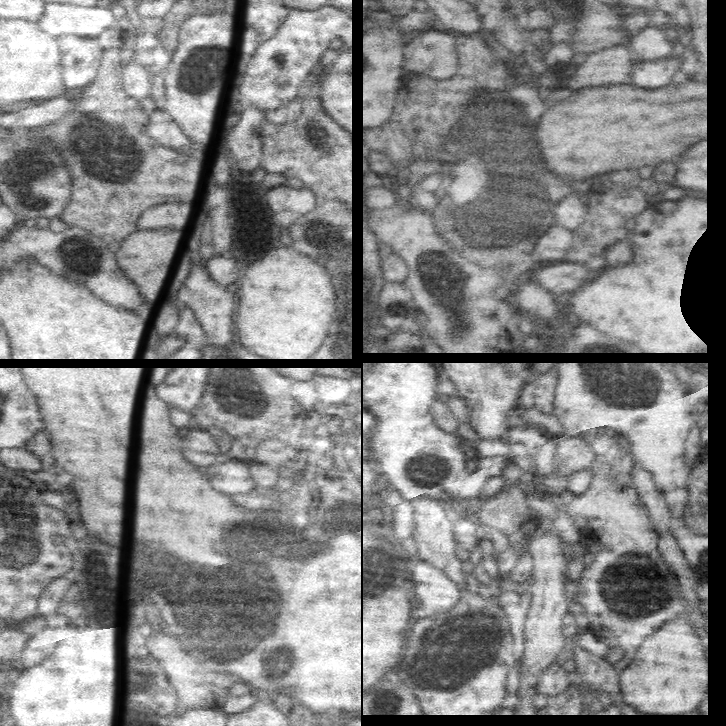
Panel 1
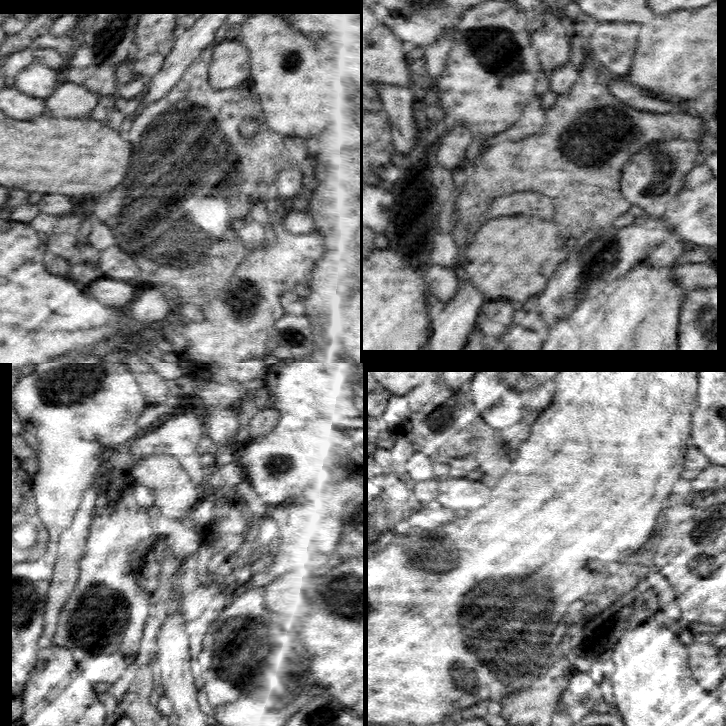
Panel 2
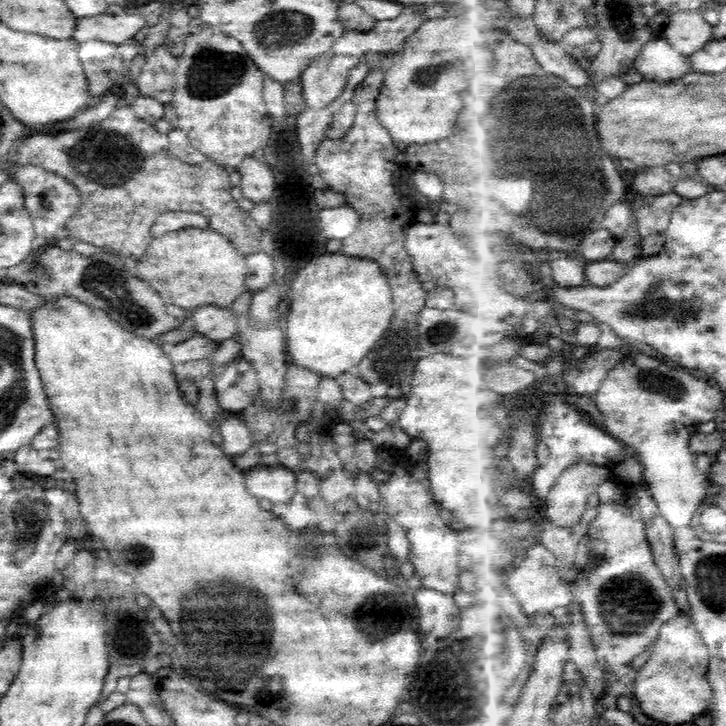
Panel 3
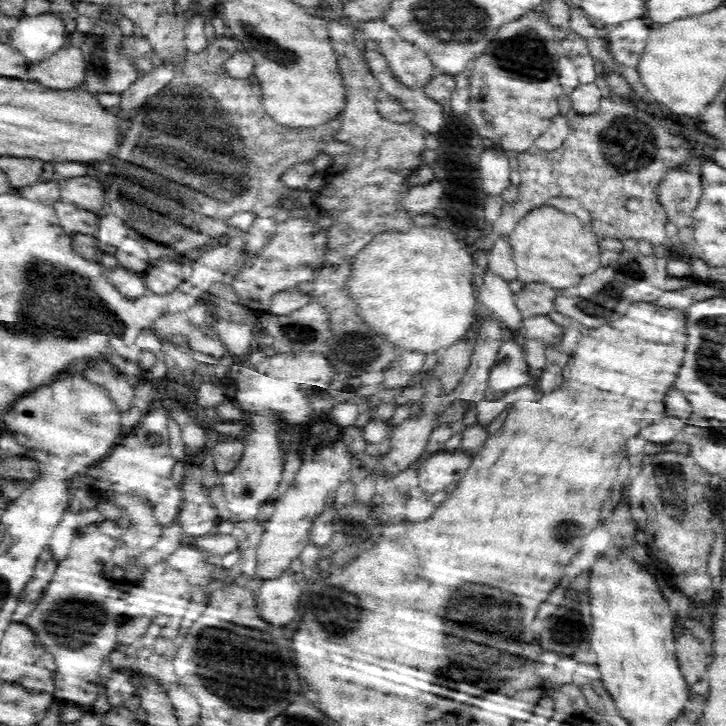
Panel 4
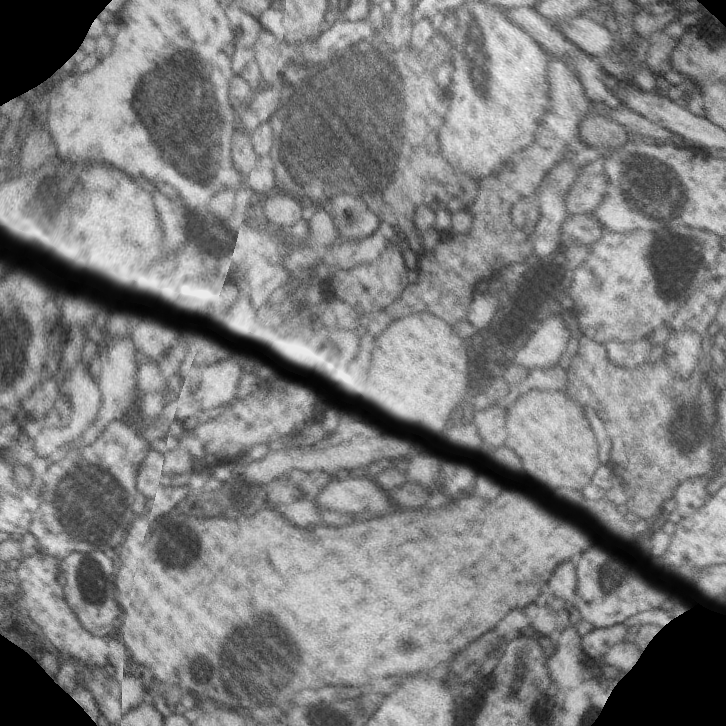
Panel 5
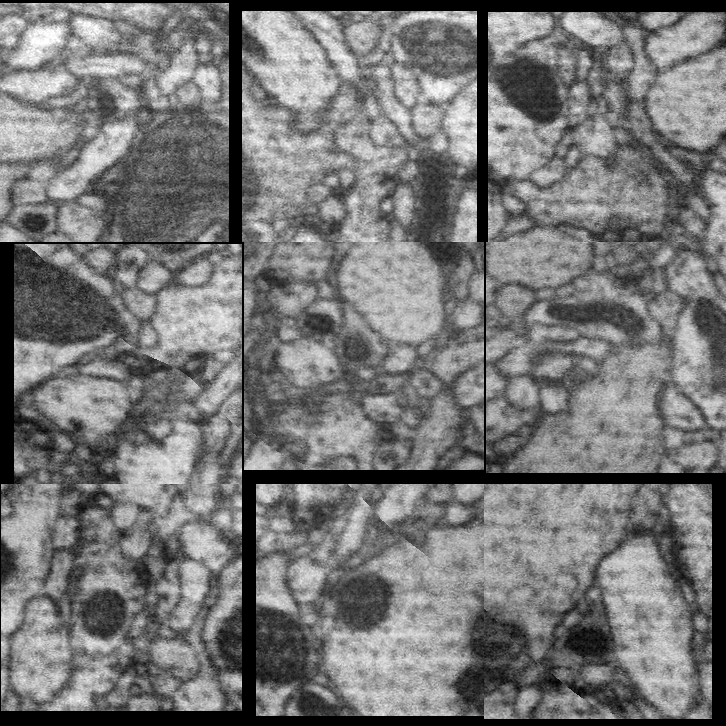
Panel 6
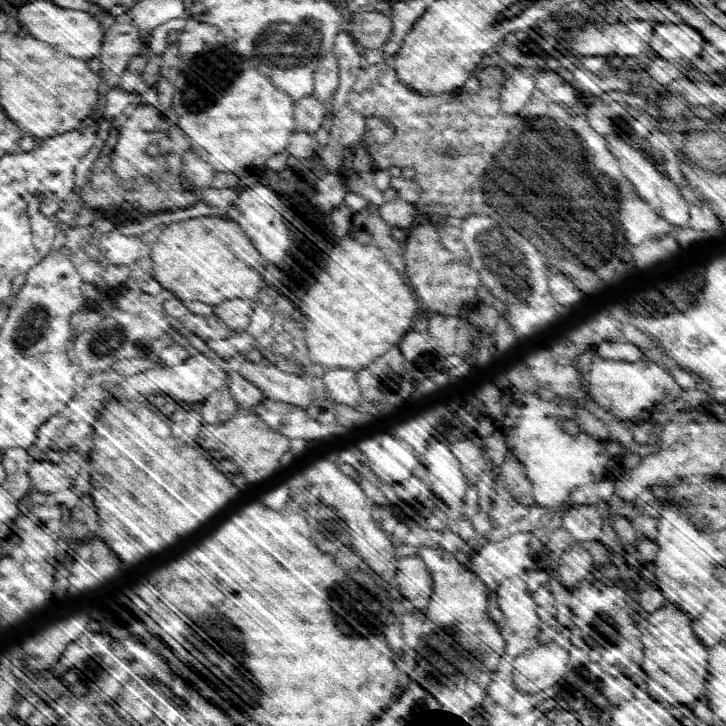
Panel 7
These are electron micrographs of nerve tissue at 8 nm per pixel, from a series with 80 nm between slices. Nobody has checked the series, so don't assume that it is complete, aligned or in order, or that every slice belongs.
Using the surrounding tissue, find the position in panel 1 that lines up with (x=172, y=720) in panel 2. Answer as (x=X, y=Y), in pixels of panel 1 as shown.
(x=546, y=698)

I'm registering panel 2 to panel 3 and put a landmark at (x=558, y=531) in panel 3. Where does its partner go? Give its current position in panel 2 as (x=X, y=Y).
(x=178, y=536)

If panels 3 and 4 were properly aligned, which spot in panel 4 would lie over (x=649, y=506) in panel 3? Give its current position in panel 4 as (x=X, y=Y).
(x=61, y=527)

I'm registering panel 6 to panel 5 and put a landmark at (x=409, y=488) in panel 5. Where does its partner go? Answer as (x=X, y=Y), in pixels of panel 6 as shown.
(x=493, y=439)

